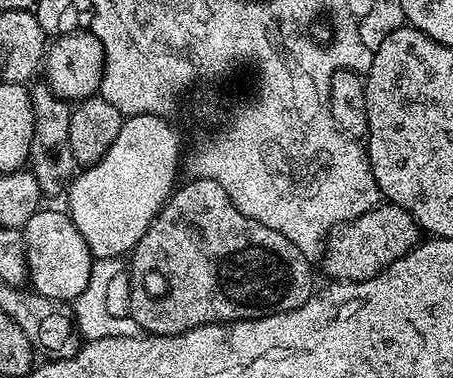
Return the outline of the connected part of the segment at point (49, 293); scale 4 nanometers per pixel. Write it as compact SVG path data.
M45 206L25 223L23 235L25 257L29 263L28 283L32 291L52 300L75 301L87 288L95 257L87 242L83 242L83 234L79 234L73 219L64 211L56 212Z

